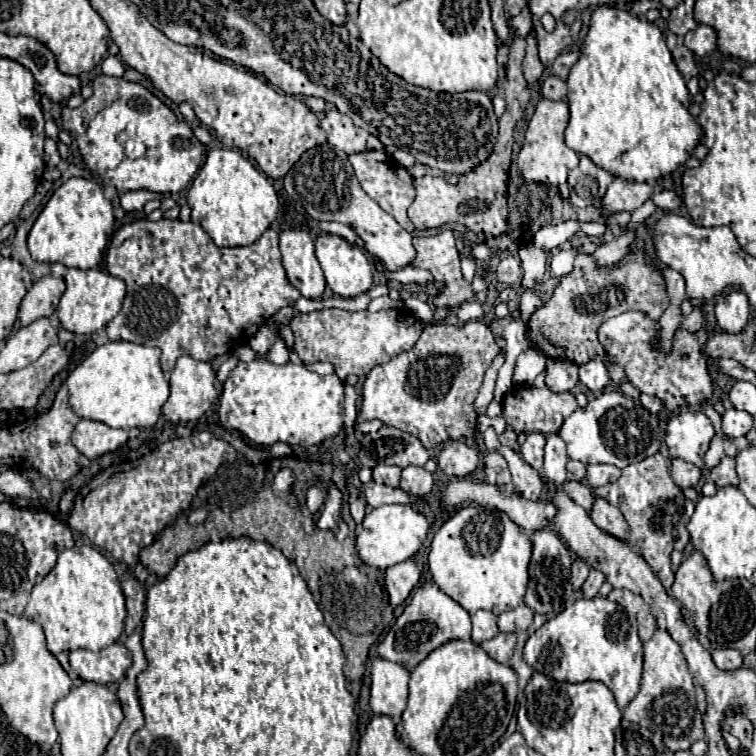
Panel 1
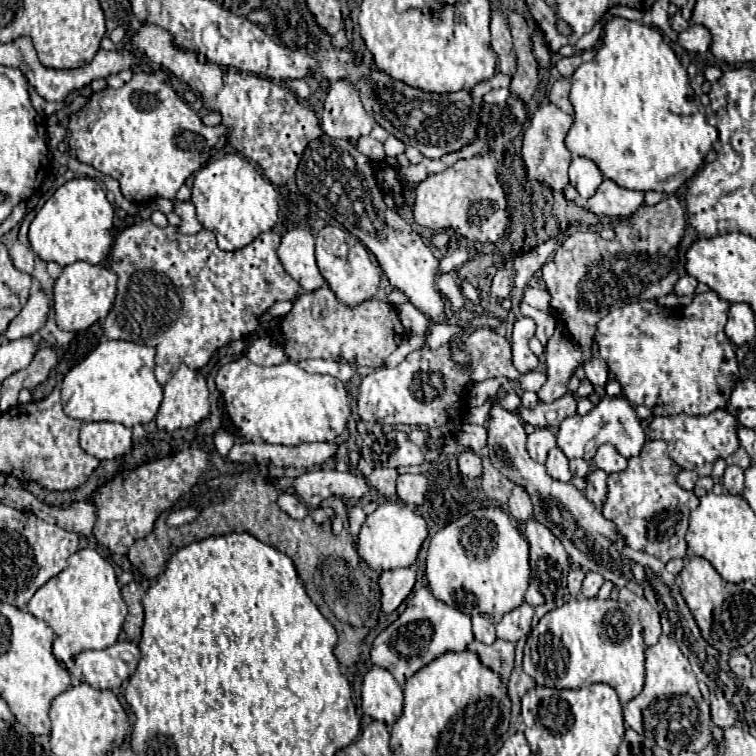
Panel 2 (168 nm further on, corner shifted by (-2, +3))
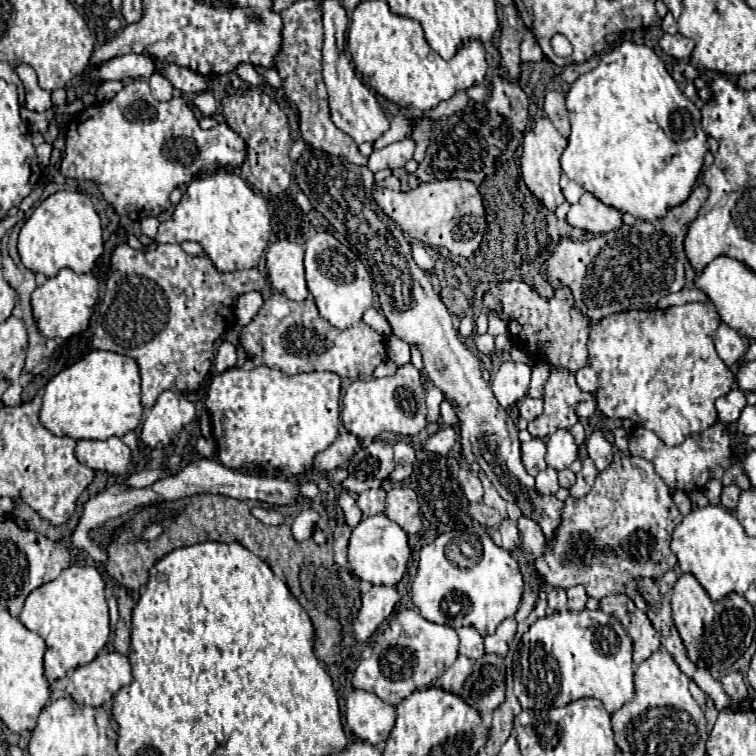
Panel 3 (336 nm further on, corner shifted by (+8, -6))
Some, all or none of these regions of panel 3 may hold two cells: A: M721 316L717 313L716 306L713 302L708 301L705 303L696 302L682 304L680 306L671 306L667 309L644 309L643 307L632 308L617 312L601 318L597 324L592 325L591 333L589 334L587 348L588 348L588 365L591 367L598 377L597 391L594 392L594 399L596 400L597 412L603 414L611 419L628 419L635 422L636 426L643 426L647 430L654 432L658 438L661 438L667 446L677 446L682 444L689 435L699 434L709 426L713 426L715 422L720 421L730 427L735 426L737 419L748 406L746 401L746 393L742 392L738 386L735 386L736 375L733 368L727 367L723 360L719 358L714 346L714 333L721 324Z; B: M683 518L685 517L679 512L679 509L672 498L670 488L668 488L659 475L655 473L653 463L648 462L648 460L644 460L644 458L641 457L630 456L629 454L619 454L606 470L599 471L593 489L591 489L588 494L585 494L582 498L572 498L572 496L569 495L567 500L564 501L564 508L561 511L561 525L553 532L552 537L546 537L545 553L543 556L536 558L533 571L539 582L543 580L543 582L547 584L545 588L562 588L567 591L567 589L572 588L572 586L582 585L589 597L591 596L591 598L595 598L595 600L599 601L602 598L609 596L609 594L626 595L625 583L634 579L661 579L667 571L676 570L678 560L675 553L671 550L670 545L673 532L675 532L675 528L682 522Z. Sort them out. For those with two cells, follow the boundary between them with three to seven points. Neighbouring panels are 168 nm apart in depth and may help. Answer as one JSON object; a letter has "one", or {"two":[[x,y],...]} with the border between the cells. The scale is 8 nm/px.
{"A":{"two":[[734,385],[726,394],[721,395],[714,402],[718,420]]},"B":"one"}

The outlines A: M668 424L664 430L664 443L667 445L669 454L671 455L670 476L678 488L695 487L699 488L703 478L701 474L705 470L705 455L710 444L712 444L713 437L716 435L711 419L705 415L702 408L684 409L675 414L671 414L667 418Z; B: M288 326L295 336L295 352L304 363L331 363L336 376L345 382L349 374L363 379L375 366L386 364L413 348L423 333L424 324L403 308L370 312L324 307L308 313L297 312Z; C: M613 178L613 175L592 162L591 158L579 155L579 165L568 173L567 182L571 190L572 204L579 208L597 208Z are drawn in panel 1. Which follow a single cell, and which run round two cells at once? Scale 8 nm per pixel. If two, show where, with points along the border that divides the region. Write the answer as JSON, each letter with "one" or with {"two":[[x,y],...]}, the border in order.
{"A":{"two":[[671,460],[675,457],[682,458],[690,463],[694,463],[703,470]]},"B":"one","C":"one"}

